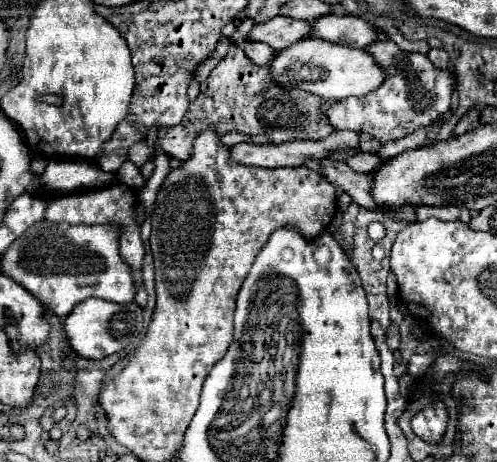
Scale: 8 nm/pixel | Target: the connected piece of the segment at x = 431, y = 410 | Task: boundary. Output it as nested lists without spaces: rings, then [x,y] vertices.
[[[435,402],[435,404],[427,404],[419,414],[415,414],[415,418],[411,418],[411,428],[421,440],[431,444],[441,444],[443,434],[447,430],[447,422],[449,422],[449,414],[445,404]]]

